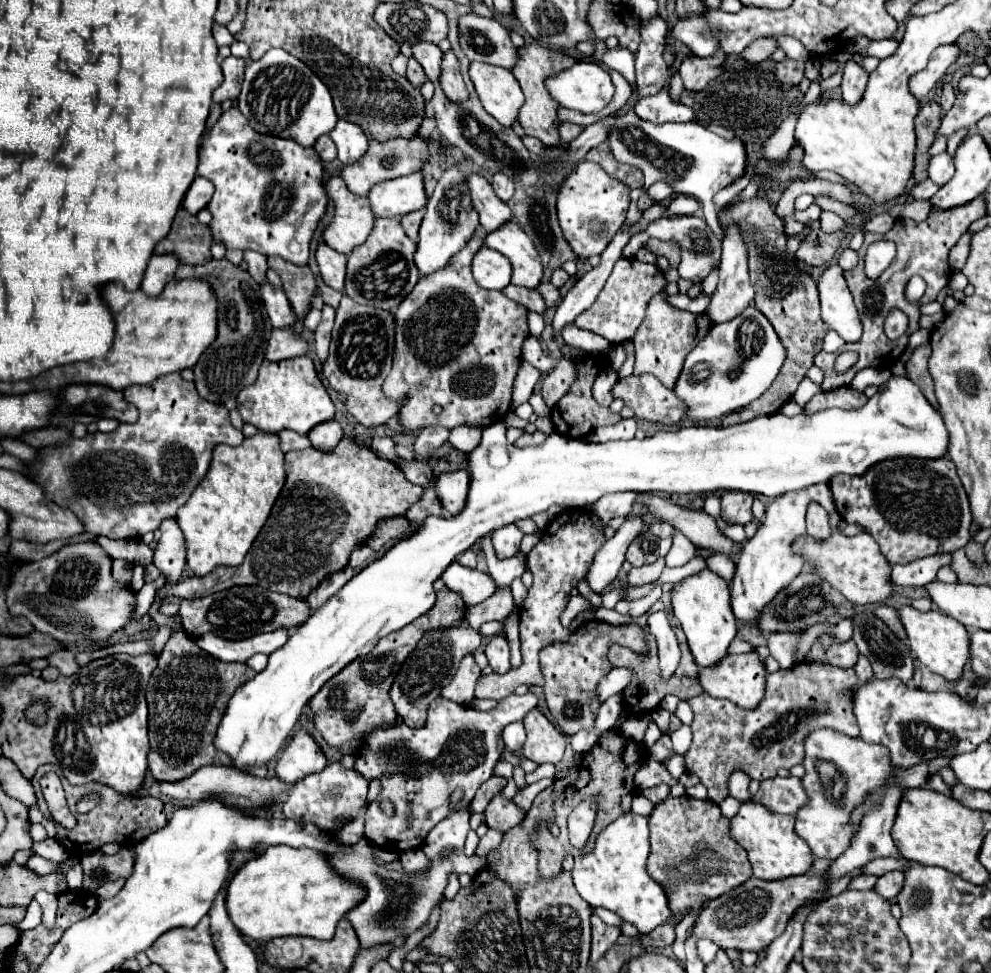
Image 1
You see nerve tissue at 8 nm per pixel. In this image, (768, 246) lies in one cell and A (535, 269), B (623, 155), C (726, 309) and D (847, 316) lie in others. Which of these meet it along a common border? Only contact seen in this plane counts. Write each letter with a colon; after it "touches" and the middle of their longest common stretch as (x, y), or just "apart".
A: apart
B: touches (719, 221)
C: touches (748, 254)
D: touches (820, 307)

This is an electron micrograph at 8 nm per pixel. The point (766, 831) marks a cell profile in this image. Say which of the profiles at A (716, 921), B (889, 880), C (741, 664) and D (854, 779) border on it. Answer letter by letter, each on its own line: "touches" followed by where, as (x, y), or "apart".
A: touches (777, 879)
B: apart
C: apart
D: touches (802, 838)

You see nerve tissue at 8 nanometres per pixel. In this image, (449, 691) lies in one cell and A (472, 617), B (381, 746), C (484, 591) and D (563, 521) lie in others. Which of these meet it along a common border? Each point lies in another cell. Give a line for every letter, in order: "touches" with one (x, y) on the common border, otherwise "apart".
A: apart
B: touches (455, 701)
C: apart
D: touches (474, 687)

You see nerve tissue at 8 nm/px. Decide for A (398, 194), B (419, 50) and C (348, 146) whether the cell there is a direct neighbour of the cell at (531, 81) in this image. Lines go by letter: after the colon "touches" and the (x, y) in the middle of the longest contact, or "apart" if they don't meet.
A: apart
B: apart
C: apart

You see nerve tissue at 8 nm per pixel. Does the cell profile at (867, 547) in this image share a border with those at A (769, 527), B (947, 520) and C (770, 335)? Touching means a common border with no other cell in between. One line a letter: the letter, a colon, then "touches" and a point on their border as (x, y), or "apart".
A: touches (799, 551)
B: touches (878, 546)
C: apart

